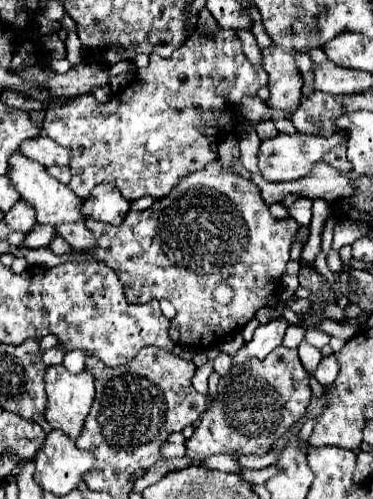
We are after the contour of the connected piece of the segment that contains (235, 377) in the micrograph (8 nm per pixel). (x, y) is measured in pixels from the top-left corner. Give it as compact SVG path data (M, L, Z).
M278 347L266 359L250 359L244 365L232 367L226 377L220 377L218 399L206 409L200 425L194 429L194 435L186 441L186 455L192 459L204 459L216 453L244 453L244 455L264 455L278 437L288 433L296 421L300 421L310 405L310 385L308 375L300 363L296 349Z

